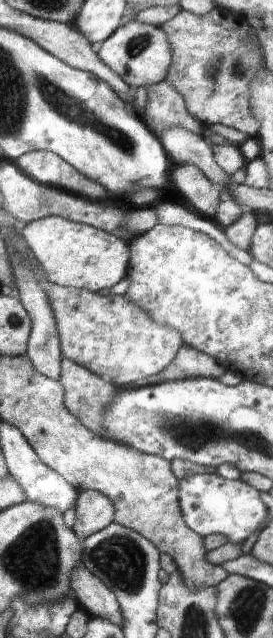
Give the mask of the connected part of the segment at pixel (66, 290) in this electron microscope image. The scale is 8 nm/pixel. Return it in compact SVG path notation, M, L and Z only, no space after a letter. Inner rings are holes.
M41 278L39 284L49 298L57 322L62 357L83 366L117 388L163 372L175 360L177 352L185 344L175 328L161 326L159 322L155 322L151 314L139 308L133 300L129 300L127 294L104 296L87 288L62 287L47 278L45 280Z

